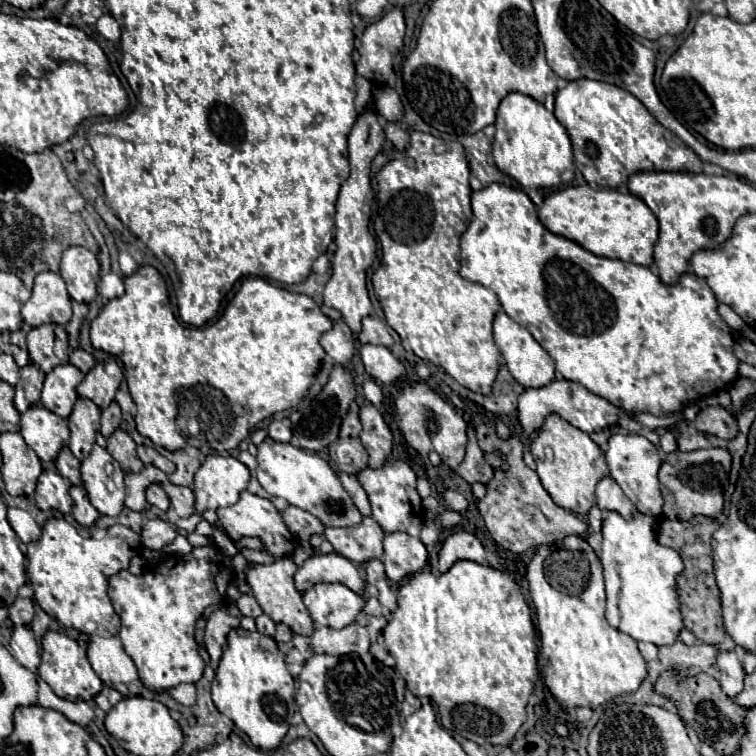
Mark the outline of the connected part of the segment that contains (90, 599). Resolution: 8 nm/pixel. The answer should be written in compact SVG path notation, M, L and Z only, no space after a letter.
M48 519L42 527L42 537L28 543L28 577L34 587L34 599L64 627L82 633L96 633L114 637L120 631L120 617L116 615L108 597L108 577L102 573L118 573L128 569L130 557L136 555L140 535L124 525L108 527L104 539L82 537L74 525L64 519Z

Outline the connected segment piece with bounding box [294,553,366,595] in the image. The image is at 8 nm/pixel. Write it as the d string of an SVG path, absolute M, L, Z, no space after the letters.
M316 553L312 555L296 573L294 577L296 581L296 589L300 593L304 593L306 589L310 589L312 585L316 585L318 581L336 581L342 583L346 587L350 587L354 593L364 595L364 581L358 573L358 569L354 567L352 561L348 561L346 557L338 555L338 553Z

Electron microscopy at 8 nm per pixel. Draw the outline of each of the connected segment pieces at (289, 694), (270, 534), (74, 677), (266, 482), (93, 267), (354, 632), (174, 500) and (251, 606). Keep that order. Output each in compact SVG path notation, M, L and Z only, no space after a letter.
M242 627L232 629L212 681L212 701L222 715L230 717L234 725L250 737L252 745L262 751L276 749L296 711L294 679L286 669L276 641L258 631L252 633Z
M248 491L240 493L240 499L238 499L236 505L220 509L218 521L232 541L238 541L242 537L258 537L258 539L264 541L266 551L268 551L268 545L294 545L296 543L296 537L286 529L280 511L268 499L252 495Z
M48 631L42 637L42 663L38 667L38 675L58 697L68 697L68 701L90 701L102 689L102 681L90 667L86 651L62 631Z
M266 437L258 445L256 459L258 459L256 479L270 495L282 497L290 505L296 505L296 507L312 513L326 527L352 527L362 521L360 511L356 509L350 495L340 485L338 475L316 453L304 451L300 447L292 447L290 443L276 443L270 437Z
M68 247L62 255L62 263L60 263L60 275L64 277L66 285L68 285L68 295L78 301L78 303L92 303L98 295L96 291L96 283L100 279L100 263L96 259L96 255L92 251L88 251L86 247Z
M352 623L342 629L332 627L316 627L312 633L312 649L314 653L328 655L346 655L346 653L368 653L370 637L366 627Z
M164 483L162 489L170 497L170 503L180 517L190 517L194 513L194 493L192 493L192 489L172 485L172 483Z
M242 595L238 601L236 601L236 607L240 609L240 613L242 615L246 615L246 617L258 617L258 615L262 615L262 609L260 609L260 605L258 605L258 601L254 599L254 595Z

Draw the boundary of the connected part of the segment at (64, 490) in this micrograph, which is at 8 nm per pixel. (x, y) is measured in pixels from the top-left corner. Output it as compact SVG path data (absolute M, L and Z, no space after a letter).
M42 471L36 485L36 505L38 509L58 509L62 513L70 513L72 497L68 493L68 485L56 471Z

